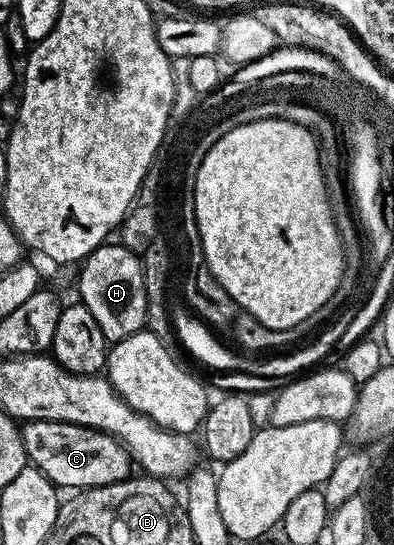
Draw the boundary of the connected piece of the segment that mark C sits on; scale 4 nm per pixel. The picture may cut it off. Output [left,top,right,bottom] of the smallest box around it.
[21,420,128,492]

